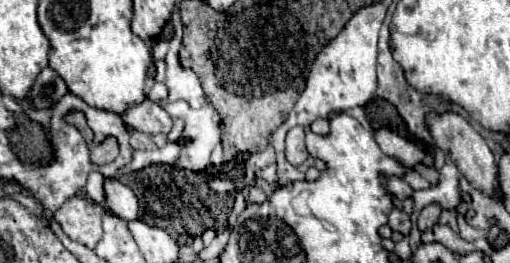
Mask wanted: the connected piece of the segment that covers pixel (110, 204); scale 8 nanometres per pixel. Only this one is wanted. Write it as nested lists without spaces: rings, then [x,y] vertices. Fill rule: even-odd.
[[[105,178],[103,182],[105,192],[105,206],[123,220],[137,220],[139,218],[139,202],[133,190],[113,178]]]

